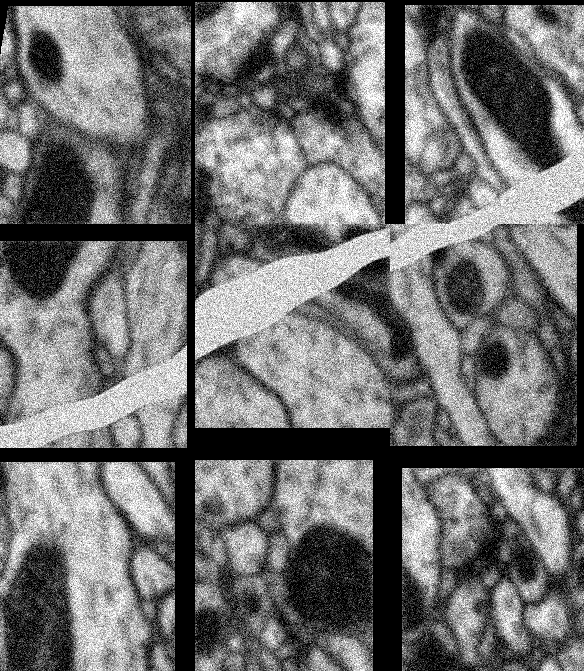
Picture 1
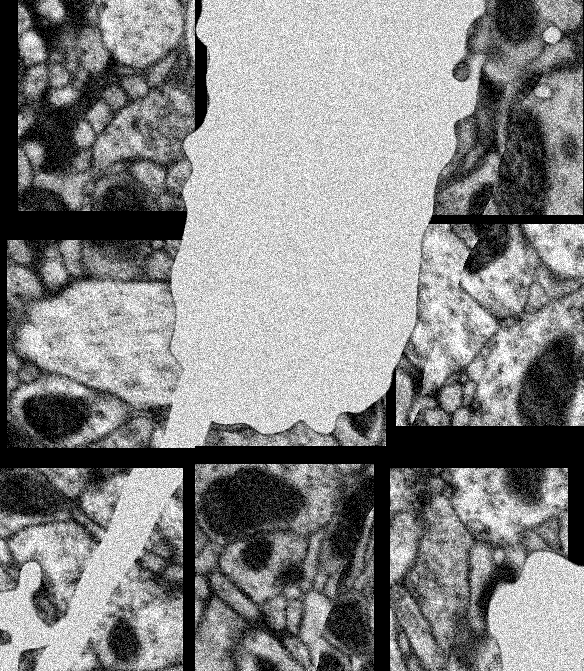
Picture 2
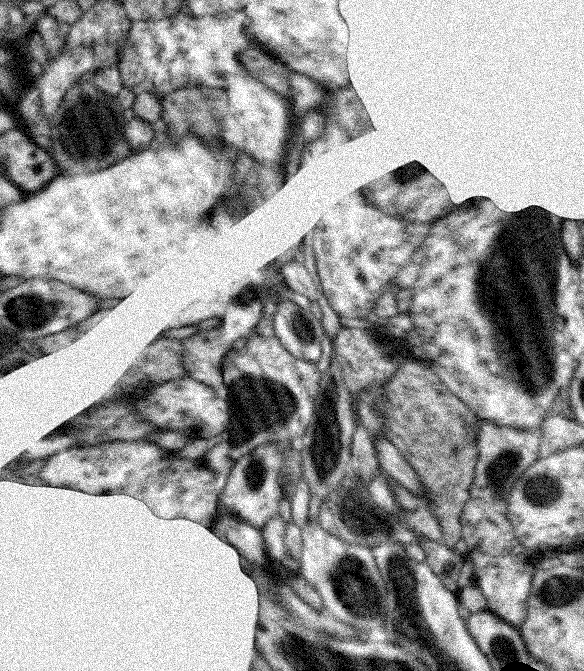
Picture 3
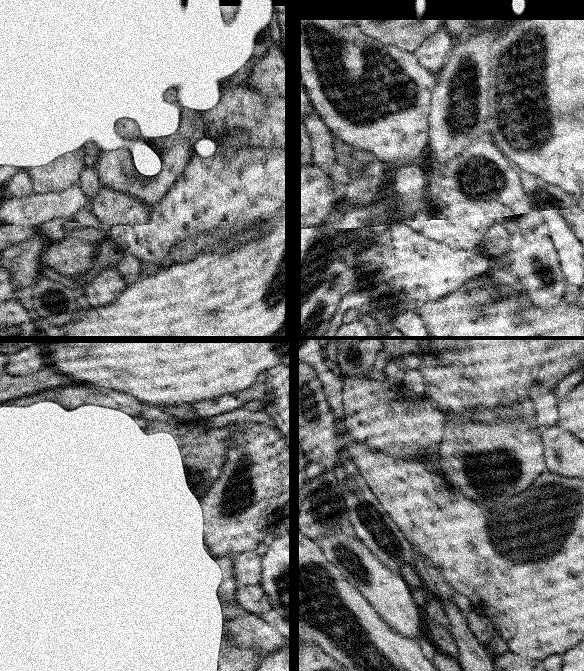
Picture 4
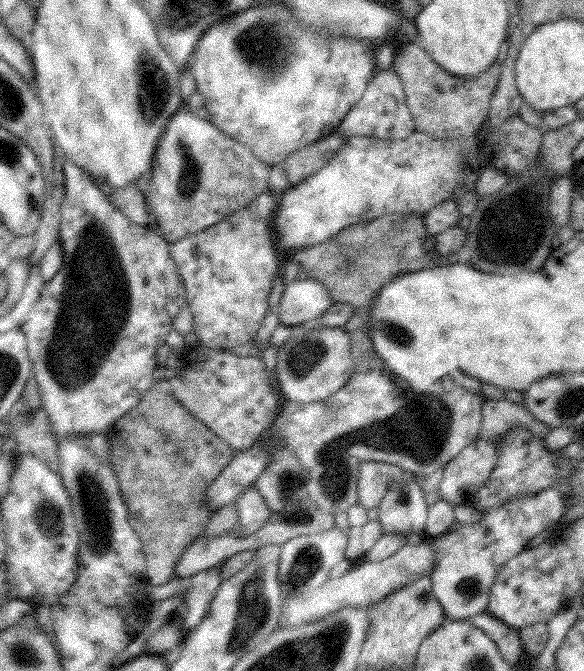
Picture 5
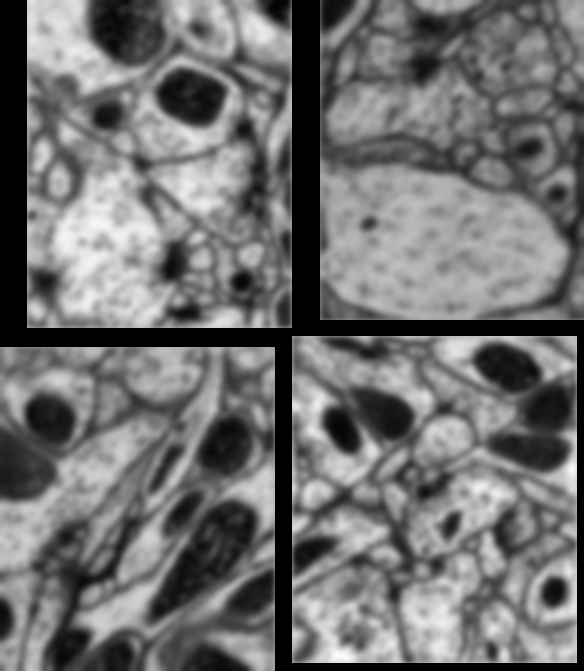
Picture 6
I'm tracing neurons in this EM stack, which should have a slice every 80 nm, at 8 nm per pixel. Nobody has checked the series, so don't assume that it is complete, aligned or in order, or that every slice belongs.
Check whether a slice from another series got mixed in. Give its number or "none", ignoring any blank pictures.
1

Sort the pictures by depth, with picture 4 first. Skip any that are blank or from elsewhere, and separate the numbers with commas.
4, 6, 2, 3, 5

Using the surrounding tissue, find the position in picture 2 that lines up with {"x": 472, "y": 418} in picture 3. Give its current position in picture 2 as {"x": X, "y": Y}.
{"x": 474, "y": 551}

